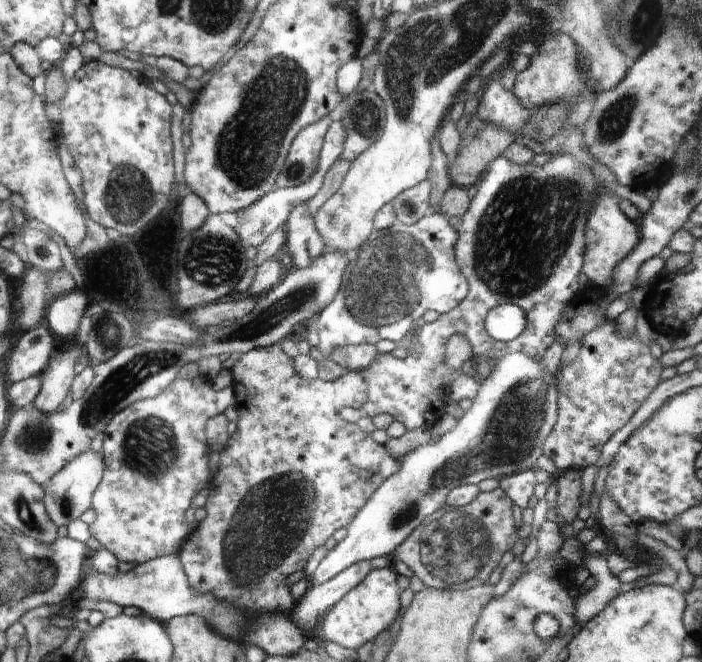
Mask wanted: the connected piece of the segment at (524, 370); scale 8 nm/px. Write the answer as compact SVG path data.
M507 354L494 362L488 378L480 380L480 390L472 400L472 406L465 410L464 416L456 422L456 426L436 442L428 442L424 446L414 448L412 452L404 454L400 470L386 478L380 488L370 496L370 500L358 510L350 524L346 524L340 533L338 544L327 551L316 570L309 576L310 586L320 586L351 564L362 560L372 560L377 556L392 558L394 552L410 533L425 518L446 505L446 496L461 484L479 484L488 478L501 479L525 470L536 469L536 460L543 454L543 444L552 432L557 421L558 390L553 374L548 374L537 360L528 358L526 354Z

